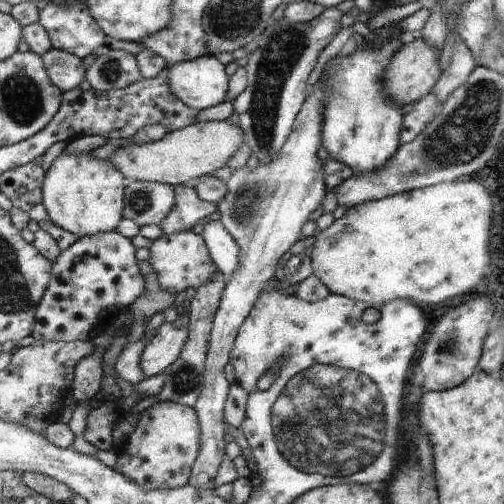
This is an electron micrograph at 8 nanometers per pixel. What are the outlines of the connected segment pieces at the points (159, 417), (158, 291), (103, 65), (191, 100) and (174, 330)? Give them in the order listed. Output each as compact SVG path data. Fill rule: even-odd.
M170 401L153 404L143 411L135 430L123 444L114 468L145 490L175 490L188 484L200 446L198 416L191 407Z
M141 261L140 268L148 289L133 302L133 306L127 308L134 319L134 325L127 336L128 341L142 340L146 331L150 330L153 316L173 307L174 296L162 290L160 278L153 266L148 261Z
M110 50L96 58L88 68L85 85L93 90L125 89L140 82L141 75L136 56L123 50Z
M201 56L166 69L171 91L195 113L231 96L231 80L215 57Z
M167 317L141 353L140 366L145 378L161 375L175 364L185 351L187 338L186 326L175 326L172 317Z

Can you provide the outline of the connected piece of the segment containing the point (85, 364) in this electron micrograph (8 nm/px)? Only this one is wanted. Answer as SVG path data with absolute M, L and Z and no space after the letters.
M95 354L83 358L75 366L75 378L70 390L74 405L80 401L88 401L100 390L103 380L106 379L101 363L101 355Z

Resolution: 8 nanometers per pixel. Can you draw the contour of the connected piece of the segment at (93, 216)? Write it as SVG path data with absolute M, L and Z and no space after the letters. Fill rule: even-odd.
M64 150L59 154L59 156L54 160L51 164L49 170L46 172L46 178L43 186L44 193L44 204L46 210L49 212L50 218L64 230L71 232L71 234L79 236L80 238L85 237L95 237L99 234L113 233L117 230L117 226L121 224L121 220L124 219L124 213L126 212L126 199L125 199L125 177L115 166L110 164L110 160L95 160L95 158L91 158L91 154L89 155L67 155Z

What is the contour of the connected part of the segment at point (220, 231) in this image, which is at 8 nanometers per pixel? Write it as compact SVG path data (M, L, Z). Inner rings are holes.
M206 220L201 228L200 238L216 270L229 277L233 275L239 267L238 247L219 220Z

